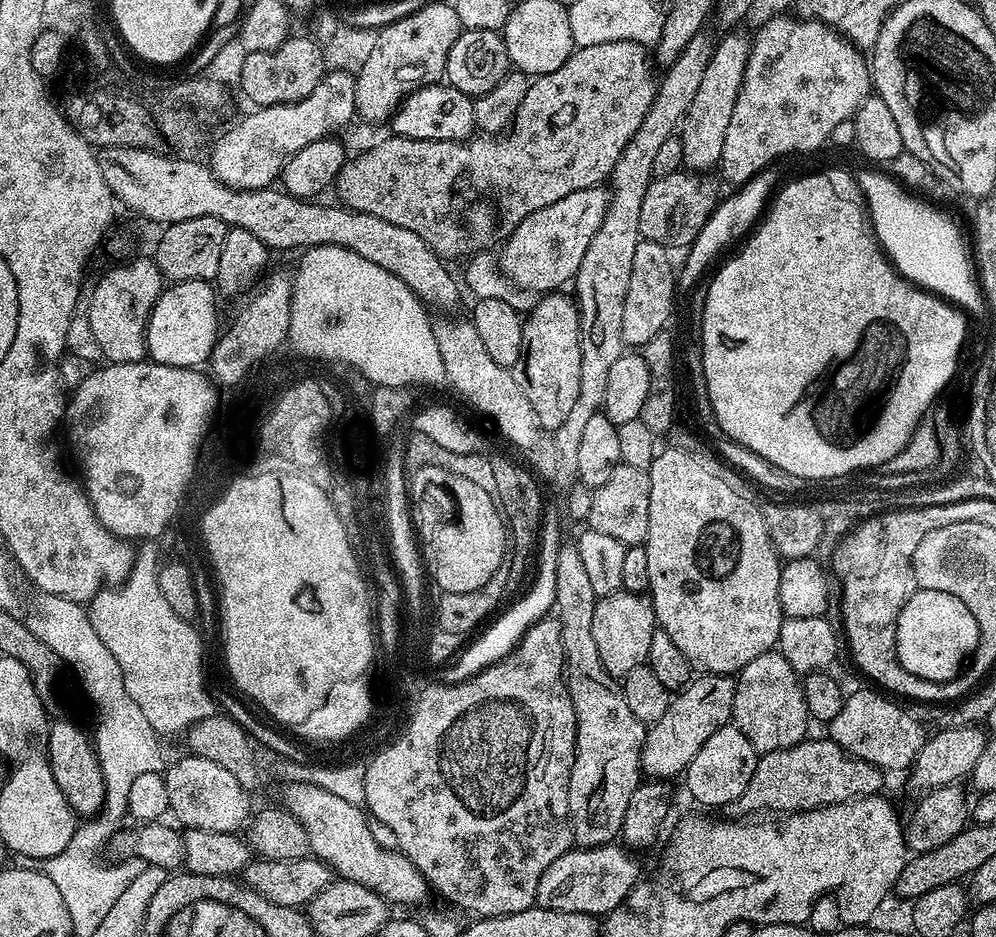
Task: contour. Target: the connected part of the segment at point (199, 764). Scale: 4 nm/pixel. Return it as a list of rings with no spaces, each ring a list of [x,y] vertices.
[[[184,754],[181,760],[167,765],[163,773],[166,782],[166,794],[171,815],[177,816],[184,823],[185,829],[214,830],[215,832],[229,831],[228,820],[247,821],[249,793],[223,766],[218,766],[210,758],[202,758],[191,754]]]

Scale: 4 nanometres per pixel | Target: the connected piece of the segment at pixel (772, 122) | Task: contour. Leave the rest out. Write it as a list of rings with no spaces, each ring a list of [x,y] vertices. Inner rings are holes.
[[[790,15],[772,17],[751,37],[750,58],[746,62],[738,100],[734,102],[734,114],[730,114],[730,126],[726,129],[726,142],[722,142],[718,165],[718,172],[732,186],[744,185],[779,156],[788,156],[791,152],[812,152],[824,143],[827,145],[834,134],[834,126],[852,119],[858,106],[873,91],[870,64],[861,49],[831,24]]]

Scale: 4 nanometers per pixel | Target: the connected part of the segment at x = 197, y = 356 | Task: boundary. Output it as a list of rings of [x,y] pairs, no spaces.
[[[178,280],[165,287],[148,319],[146,346],[151,363],[194,369],[209,363],[212,348],[222,331],[216,313],[216,296],[217,289],[207,280]]]

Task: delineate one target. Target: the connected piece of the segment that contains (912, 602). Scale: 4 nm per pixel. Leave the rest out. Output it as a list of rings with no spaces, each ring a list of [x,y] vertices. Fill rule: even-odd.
[[[919,589],[904,601],[894,625],[895,632],[894,651],[900,665],[910,674],[930,682],[946,682],[956,679],[965,667],[966,661],[975,653],[977,638],[980,636],[978,622],[965,603],[960,602],[952,594],[930,589]]]

